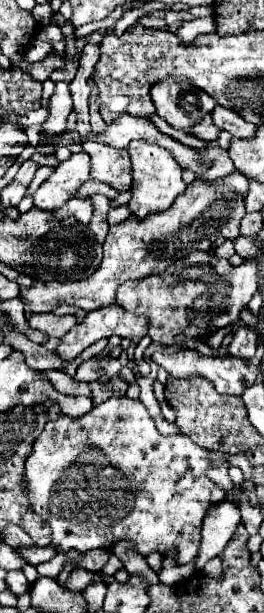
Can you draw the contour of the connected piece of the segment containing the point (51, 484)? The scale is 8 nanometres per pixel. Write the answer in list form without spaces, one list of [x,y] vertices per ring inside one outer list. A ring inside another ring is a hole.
[[[111,397],[105,403],[93,407],[89,413],[85,413],[85,415],[77,417],[77,419],[67,417],[67,415],[61,413],[61,415],[57,415],[57,419],[47,421],[43,433],[33,443],[31,455],[25,461],[25,475],[23,475],[21,487],[23,487],[23,495],[29,501],[29,509],[49,523],[49,527],[51,527],[51,545],[55,547],[57,553],[69,553],[69,551],[87,553],[91,549],[111,549],[115,543],[125,539],[143,557],[147,557],[147,555],[151,555],[155,551],[161,551],[163,555],[173,555],[175,563],[185,565],[185,563],[191,563],[191,561],[195,561],[199,557],[201,523],[203,523],[203,517],[205,517],[207,509],[225,499],[225,491],[207,477],[207,471],[211,467],[219,467],[221,463],[225,463],[227,457],[229,455],[223,453],[221,459],[209,459],[209,451],[199,447],[197,443],[193,443],[187,435],[181,435],[181,433],[179,435],[161,435],[157,431],[157,427],[155,427],[155,421],[149,417],[149,413],[147,413],[147,409],[145,409],[145,405],[141,401],[133,401],[133,399],[127,399],[127,397]]]

